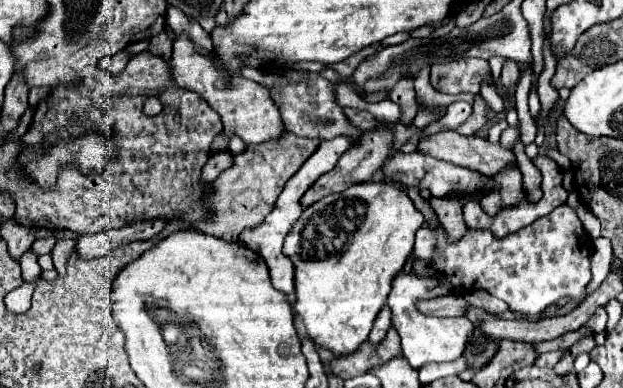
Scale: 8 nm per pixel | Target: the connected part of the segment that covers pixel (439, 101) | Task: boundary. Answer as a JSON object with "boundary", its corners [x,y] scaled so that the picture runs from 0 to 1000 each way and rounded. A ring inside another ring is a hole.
{"boundary":[[[682,170],[673,183],[673,193],[666,198],[666,229],[669,229],[669,265],[676,276],[682,271],[721,271],[727,260],[734,260],[734,245],[708,245],[692,224],[690,170]]]}

